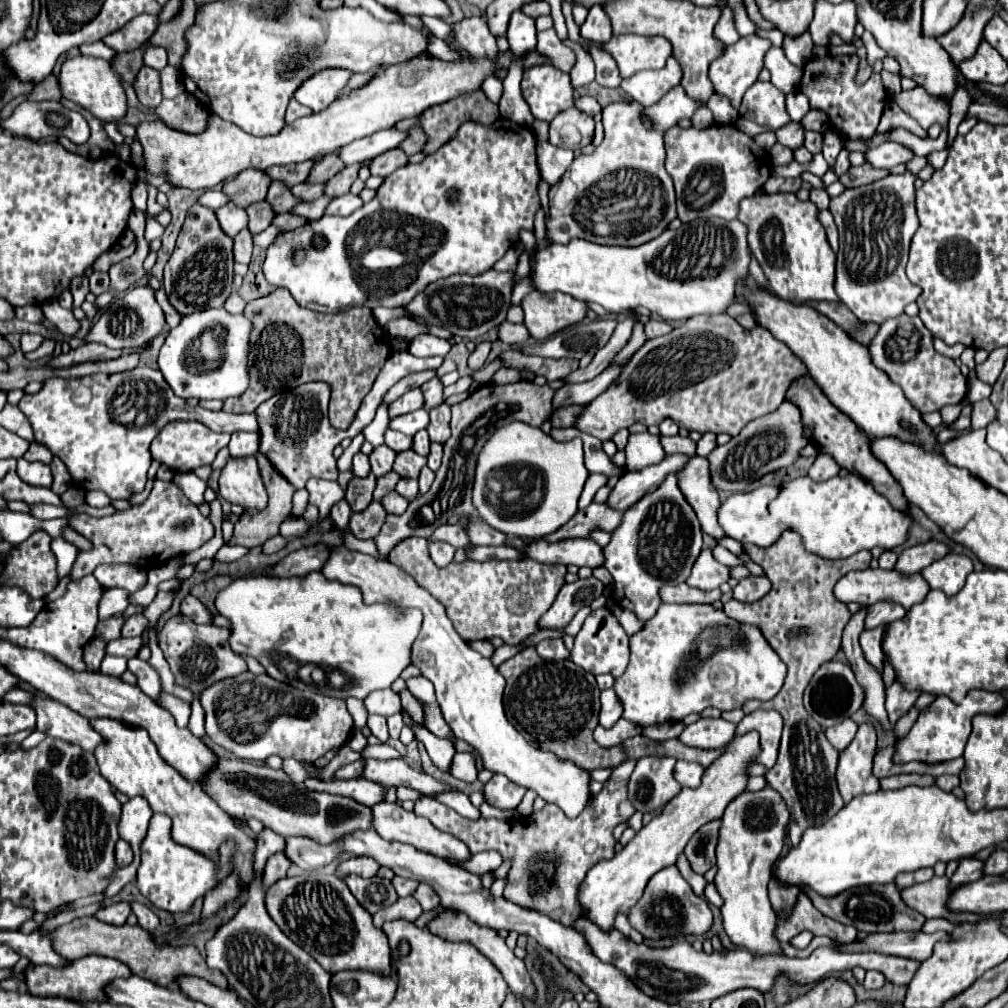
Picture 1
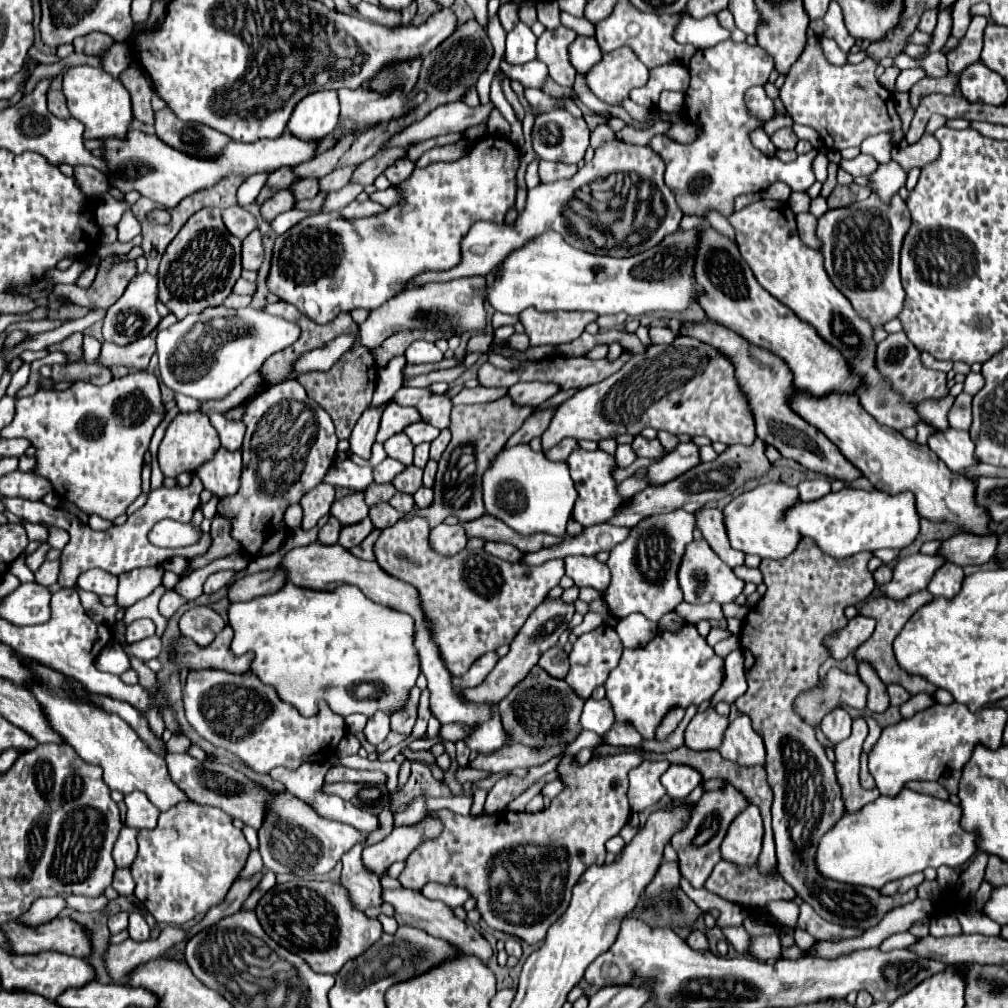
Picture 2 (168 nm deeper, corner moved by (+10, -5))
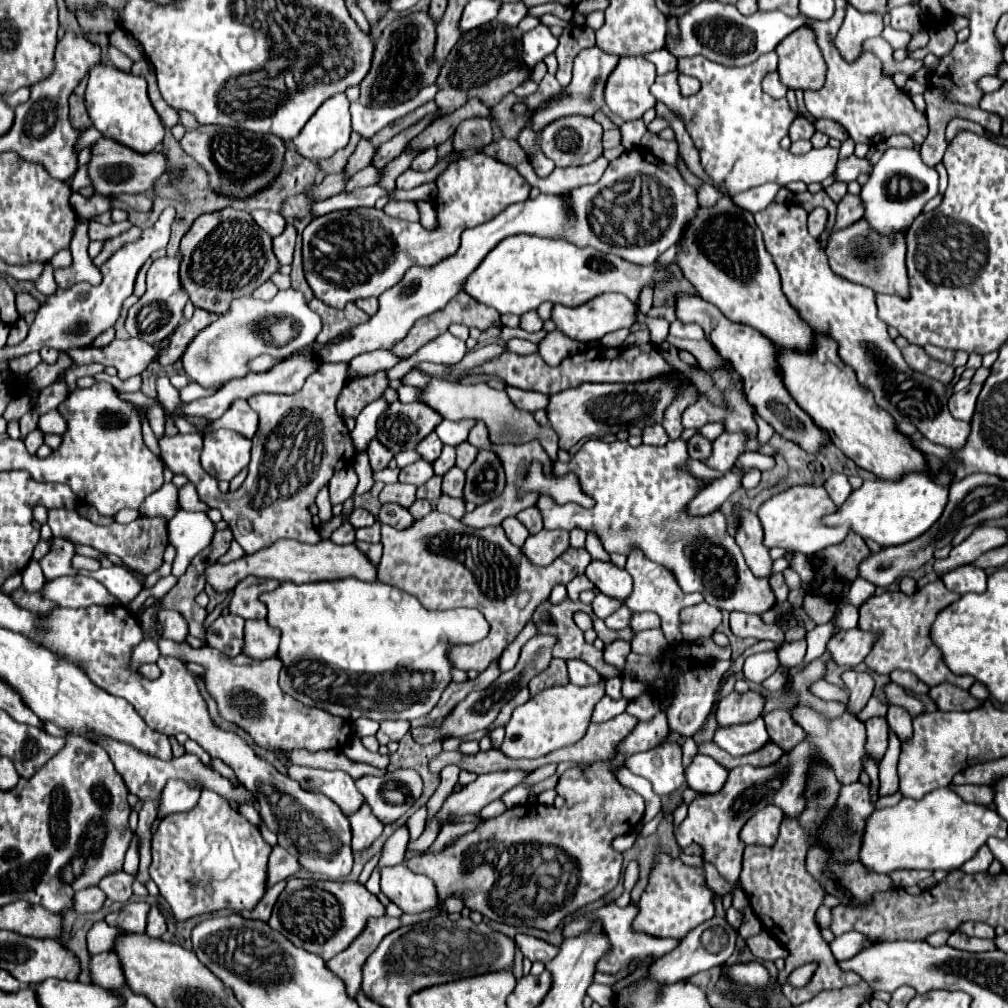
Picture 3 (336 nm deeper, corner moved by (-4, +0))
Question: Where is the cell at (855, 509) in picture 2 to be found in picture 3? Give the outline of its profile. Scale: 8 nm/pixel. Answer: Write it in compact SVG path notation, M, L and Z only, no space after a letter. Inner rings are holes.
M904 473L898 481L864 481L832 517L824 517L824 523L836 527L850 525L854 533L860 533L864 539L870 537L882 547L902 545L926 533L940 519L948 503L948 491L948 485L936 483L928 473Z

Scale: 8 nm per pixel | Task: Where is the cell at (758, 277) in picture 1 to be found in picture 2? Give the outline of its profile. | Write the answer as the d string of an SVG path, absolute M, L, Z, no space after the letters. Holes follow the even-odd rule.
M708 210L707 219L713 229L735 241L735 231L727 218L715 210Z

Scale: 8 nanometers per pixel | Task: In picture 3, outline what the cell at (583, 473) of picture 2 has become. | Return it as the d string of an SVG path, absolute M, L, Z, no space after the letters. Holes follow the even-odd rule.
M588 439L582 449L572 455L568 463L556 461L554 471L558 477L564 477L568 473L574 473L580 481L580 487L586 495L590 495L596 505L592 509L580 507L576 503L558 505L550 495L542 495L536 503L544 529L564 529L572 531L576 527L596 533L602 541L602 547L608 553L622 553L630 555L630 549L640 549L644 557L650 561L666 567L672 571L676 583L684 593L698 591L702 593L704 601L722 609L722 611L742 611L742 613L754 613L762 615L770 611L776 605L776 597L770 589L770 583L764 579L756 579L756 575L746 569L746 561L742 557L742 551L734 537L728 533L726 517L720 509L708 513L708 515L688 515L686 505L704 489L704 481L694 477L688 469L688 441L668 441L668 445L652 447L652 445L638 445L630 447L628 441L612 441L604 443L600 439Z

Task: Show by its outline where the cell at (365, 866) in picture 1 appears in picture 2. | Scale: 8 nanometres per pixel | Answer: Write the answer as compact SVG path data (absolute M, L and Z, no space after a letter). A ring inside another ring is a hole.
M428 816L416 826L396 826L388 838L364 848L362 862L370 872L380 876L392 862L406 860L422 838L434 838L438 830L442 830L442 826Z

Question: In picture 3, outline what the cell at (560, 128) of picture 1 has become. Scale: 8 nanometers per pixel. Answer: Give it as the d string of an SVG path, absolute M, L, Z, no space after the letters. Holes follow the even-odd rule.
M566 117L540 133L540 149L556 167L586 165L602 155L602 127L592 117Z

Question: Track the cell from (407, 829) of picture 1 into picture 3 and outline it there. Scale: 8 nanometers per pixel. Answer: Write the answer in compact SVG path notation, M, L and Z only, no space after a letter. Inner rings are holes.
M290 765L288 775L294 777L294 781L298 781L302 789L322 793L328 799L332 799L346 815L354 813L354 809L360 809L360 805L364 803L364 797L360 797L354 779L344 771L324 771Z

